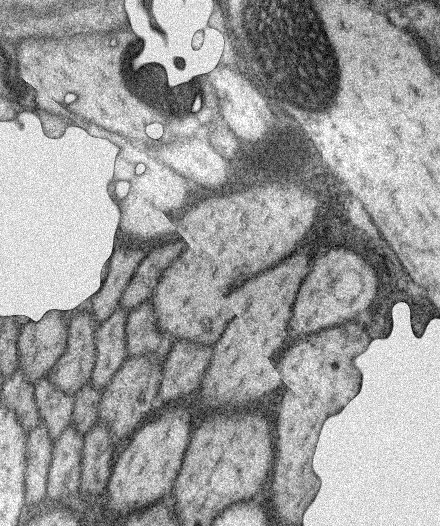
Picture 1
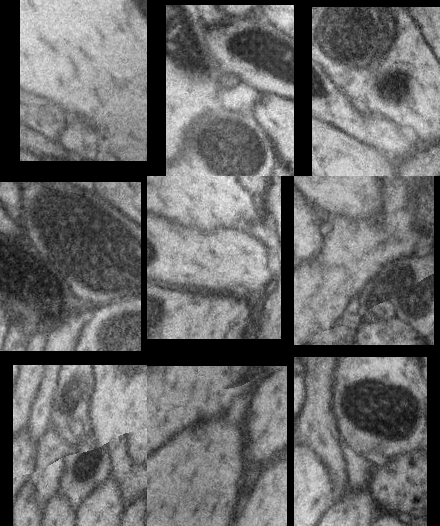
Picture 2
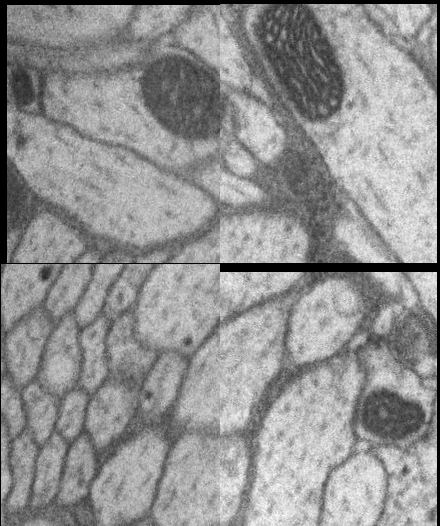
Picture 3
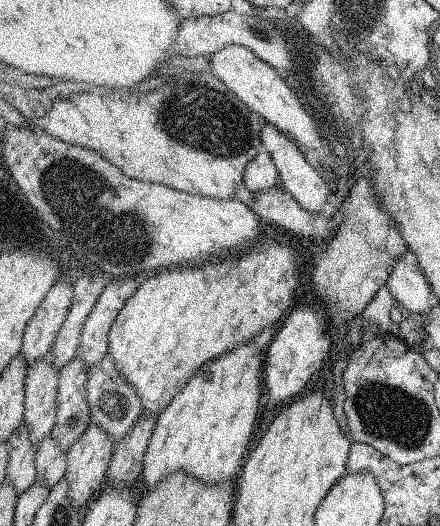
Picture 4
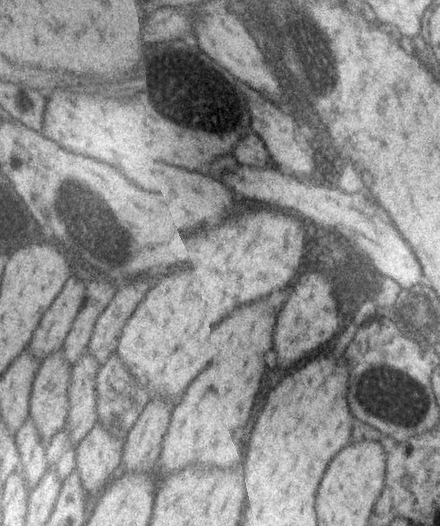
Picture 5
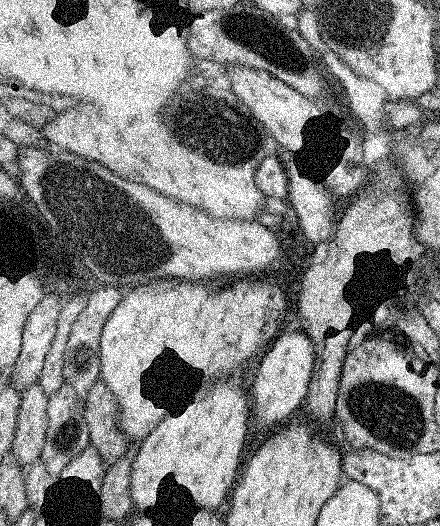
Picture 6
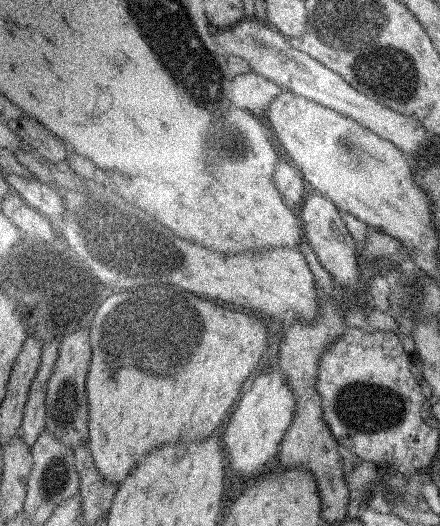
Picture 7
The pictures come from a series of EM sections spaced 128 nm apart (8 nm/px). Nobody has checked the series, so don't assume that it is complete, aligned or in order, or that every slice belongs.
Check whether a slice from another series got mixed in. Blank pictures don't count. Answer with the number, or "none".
none

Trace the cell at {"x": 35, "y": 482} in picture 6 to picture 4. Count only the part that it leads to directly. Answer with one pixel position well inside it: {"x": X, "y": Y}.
{"x": 52, "y": 462}

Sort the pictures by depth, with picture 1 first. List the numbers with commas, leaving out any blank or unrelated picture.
1, 3, 5, 4, 6, 2, 7

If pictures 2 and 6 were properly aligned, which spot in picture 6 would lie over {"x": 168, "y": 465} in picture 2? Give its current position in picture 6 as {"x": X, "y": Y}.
{"x": 160, "y": 457}

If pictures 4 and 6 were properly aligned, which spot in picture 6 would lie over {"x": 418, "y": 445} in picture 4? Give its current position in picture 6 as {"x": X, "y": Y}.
{"x": 418, "y": 445}

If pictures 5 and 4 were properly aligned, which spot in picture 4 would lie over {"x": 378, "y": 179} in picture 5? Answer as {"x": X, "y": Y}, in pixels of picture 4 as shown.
{"x": 380, "y": 195}

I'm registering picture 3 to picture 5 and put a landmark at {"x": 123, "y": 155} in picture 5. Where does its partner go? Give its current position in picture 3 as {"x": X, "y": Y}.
{"x": 128, "y": 144}

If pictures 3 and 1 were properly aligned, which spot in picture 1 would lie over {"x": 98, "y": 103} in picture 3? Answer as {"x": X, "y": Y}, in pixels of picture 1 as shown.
{"x": 83, "y": 90}

